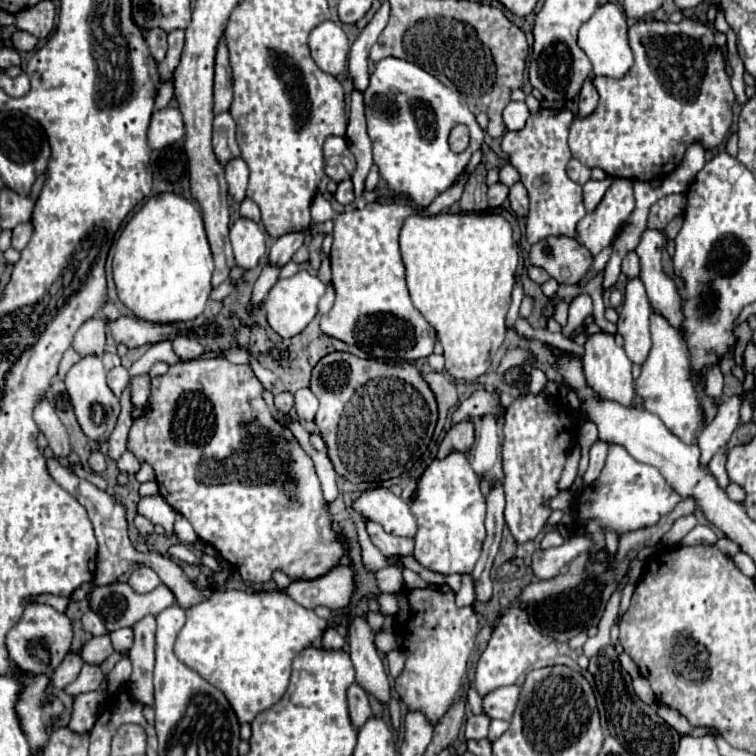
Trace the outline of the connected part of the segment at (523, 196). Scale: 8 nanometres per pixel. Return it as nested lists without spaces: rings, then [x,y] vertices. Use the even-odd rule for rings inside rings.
[[[521,182],[513,184],[509,188],[509,202],[511,202],[511,208],[515,210],[517,216],[527,216],[527,212],[529,212],[529,198],[527,198],[527,190],[525,190],[525,186]]]

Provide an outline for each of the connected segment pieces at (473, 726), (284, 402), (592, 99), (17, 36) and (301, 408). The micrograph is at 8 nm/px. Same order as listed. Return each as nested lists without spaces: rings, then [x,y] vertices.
[[[471,716],[465,726],[465,738],[467,740],[483,740],[483,738],[487,738],[487,730],[489,730],[487,716]]]
[[[279,392],[275,396],[275,406],[281,412],[291,412],[291,408],[293,408],[293,394],[291,392]]]
[[[589,76],[579,94],[579,118],[589,116],[597,108],[597,100],[599,100],[599,94],[593,86],[593,76]]]
[[[17,30],[17,32],[11,36],[11,40],[13,40],[13,46],[15,46],[17,50],[25,50],[25,52],[35,50],[35,46],[37,46],[37,42],[39,42],[35,36],[31,36],[29,32],[21,32],[21,30]]]
[[[301,388],[295,392],[295,410],[299,420],[313,420],[317,406],[319,406],[319,400],[309,388]]]

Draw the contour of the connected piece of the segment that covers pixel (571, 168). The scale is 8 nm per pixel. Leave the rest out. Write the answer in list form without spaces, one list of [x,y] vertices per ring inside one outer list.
[[[571,158],[569,164],[567,164],[567,176],[569,176],[571,180],[575,180],[577,184],[585,184],[585,182],[591,178],[591,170],[589,170],[585,164],[581,164],[579,160]]]

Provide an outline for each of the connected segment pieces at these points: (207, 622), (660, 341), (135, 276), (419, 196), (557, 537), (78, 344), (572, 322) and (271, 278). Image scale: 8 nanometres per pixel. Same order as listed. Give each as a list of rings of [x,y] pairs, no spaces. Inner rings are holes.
[[[217,590],[211,594],[211,598],[187,608],[185,616],[187,622],[177,636],[175,656],[225,694],[241,724],[251,722],[259,712],[271,708],[285,694],[293,658],[303,648],[321,638],[321,634],[327,628],[327,620],[319,618],[313,610],[295,604],[295,600],[283,596],[283,592],[279,590],[253,594],[241,590]]]
[[[651,312],[651,338],[653,348],[649,352],[647,362],[641,368],[641,376],[635,380],[635,392],[643,396],[647,412],[657,414],[675,436],[679,436],[687,444],[693,444],[701,428],[701,410],[699,392],[695,388],[691,364],[685,350],[685,340],[679,336],[679,330],[657,312]]]
[[[159,194],[127,222],[114,242],[113,278],[119,300],[137,316],[151,322],[195,320],[211,294],[213,256],[199,210],[177,194]]]
[[[383,58],[375,64],[375,72],[369,78],[369,86],[365,90],[365,118],[367,118],[367,134],[373,142],[373,162],[379,168],[381,178],[387,182],[389,190],[395,194],[405,194],[411,202],[419,206],[429,206],[441,192],[445,192],[457,178],[465,172],[469,158],[483,144],[483,130],[479,128],[475,114],[463,104],[457,90],[447,88],[435,76],[427,74],[423,68],[401,60],[401,58]],[[455,124],[467,124],[471,130],[469,146],[463,152],[453,152],[449,148],[449,132]]]
[[[547,530],[543,540],[541,540],[541,548],[553,548],[553,546],[561,546],[565,542],[565,538],[559,534],[559,530]]]
[[[101,316],[87,320],[73,338],[75,352],[83,356],[103,356],[105,352],[105,336],[107,336],[107,322]]]
[[[573,300],[569,304],[569,324],[565,328],[575,330],[577,324],[581,324],[587,316],[591,316],[591,310],[593,310],[593,300]]]
[[[265,266],[261,276],[257,278],[255,286],[253,286],[253,294],[251,294],[251,300],[249,300],[249,306],[251,308],[259,308],[261,302],[265,300],[267,292],[271,290],[271,286],[279,280],[279,268],[275,266]]]

